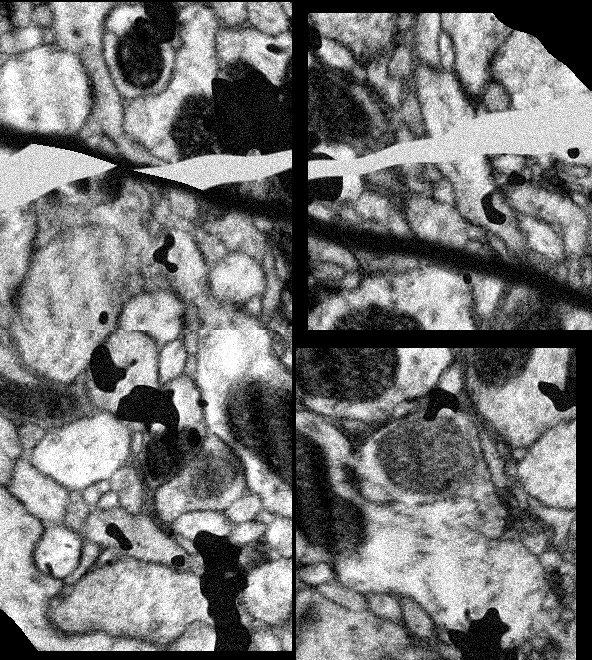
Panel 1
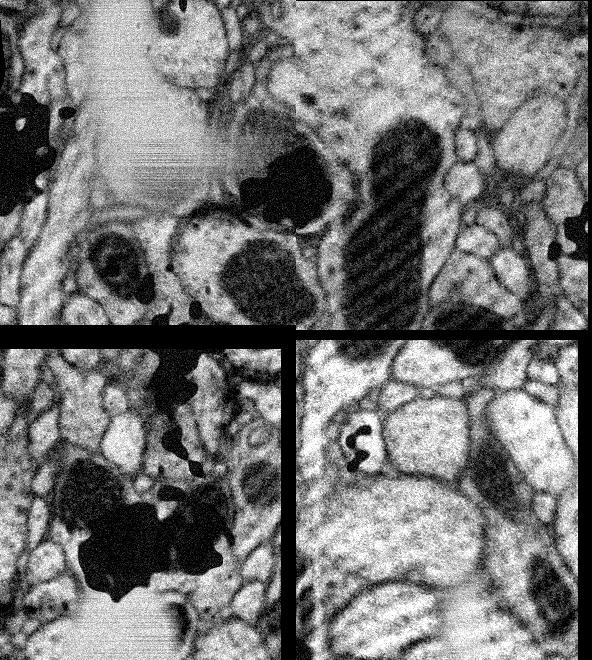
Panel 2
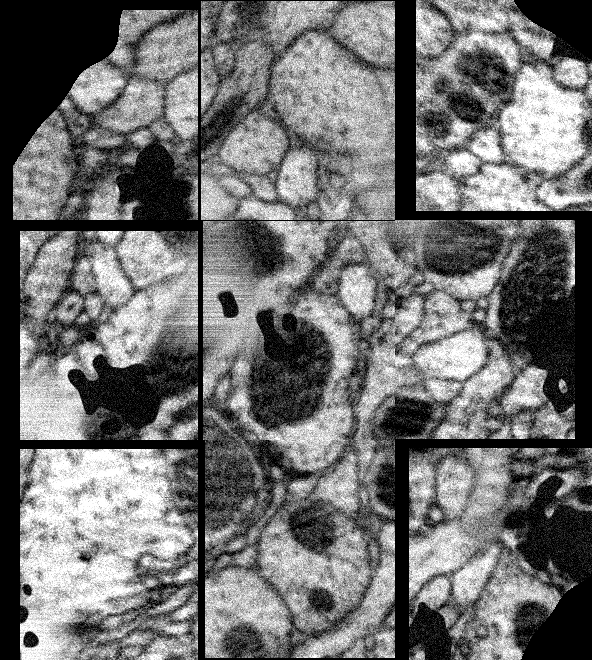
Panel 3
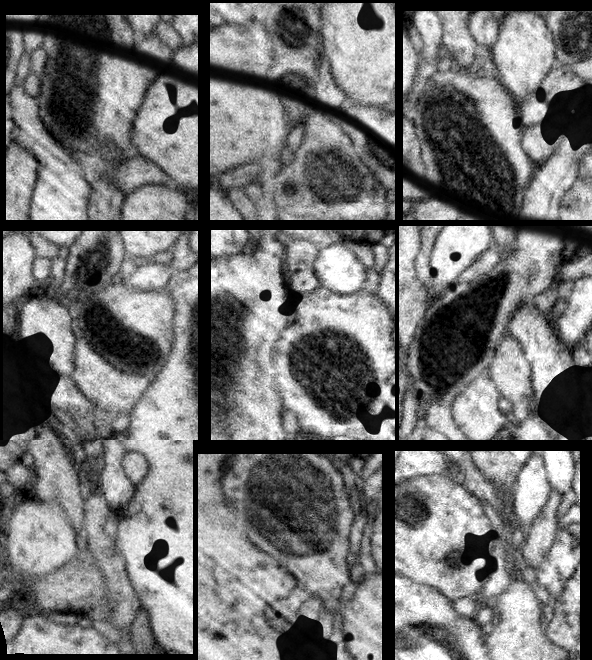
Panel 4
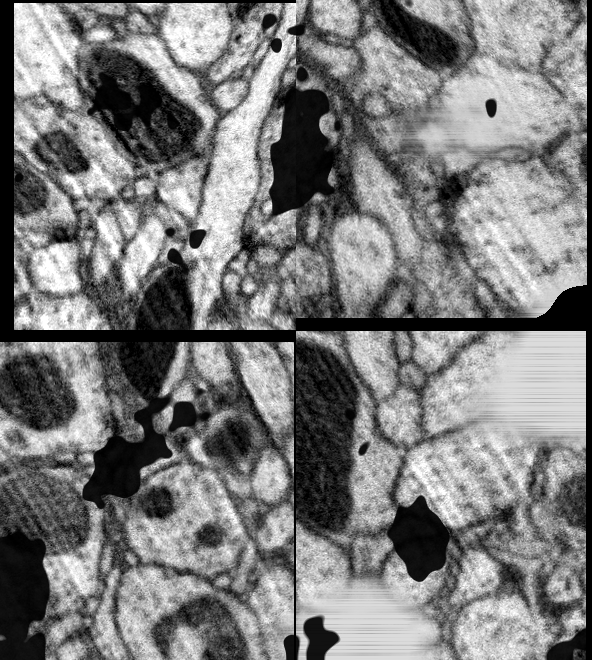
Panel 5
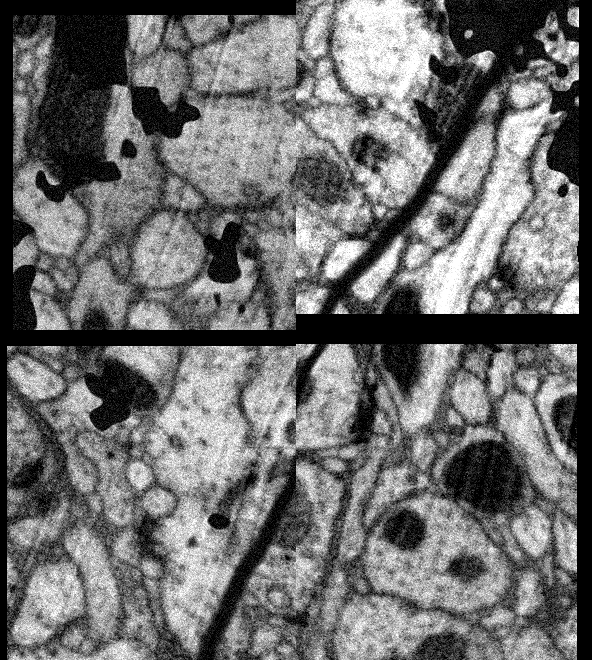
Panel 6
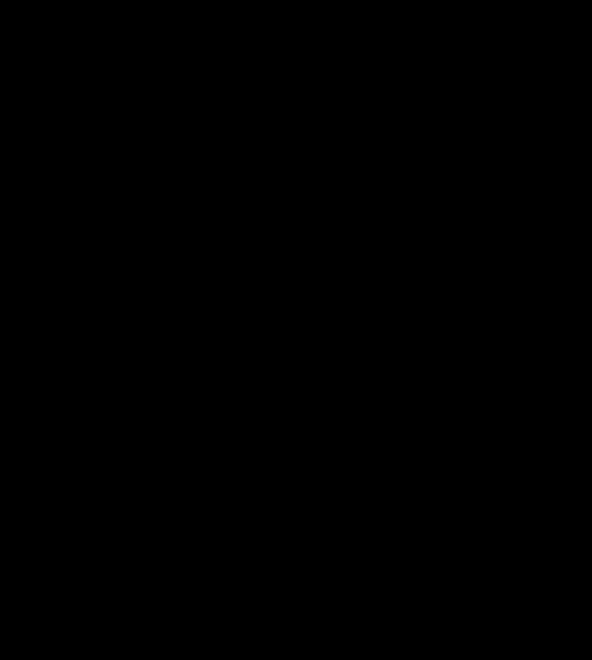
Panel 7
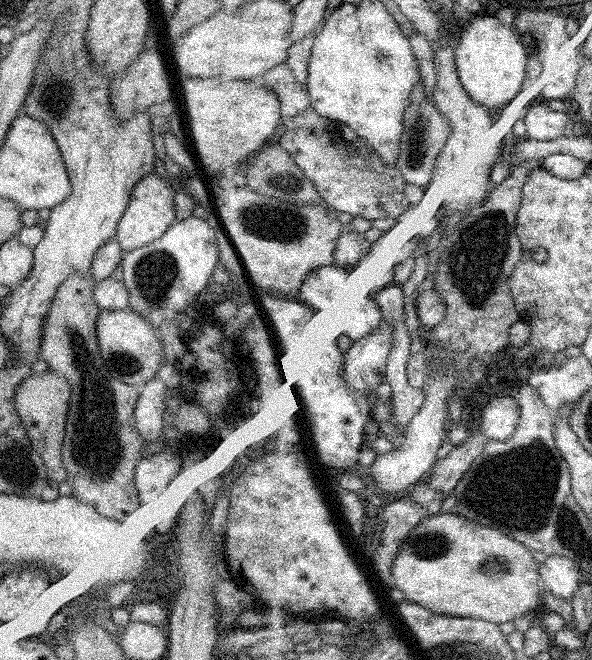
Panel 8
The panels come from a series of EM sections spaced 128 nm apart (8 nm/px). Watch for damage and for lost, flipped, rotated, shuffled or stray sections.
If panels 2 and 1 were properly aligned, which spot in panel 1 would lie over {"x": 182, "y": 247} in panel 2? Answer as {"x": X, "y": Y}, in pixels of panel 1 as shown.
{"x": 461, "y": 305}

